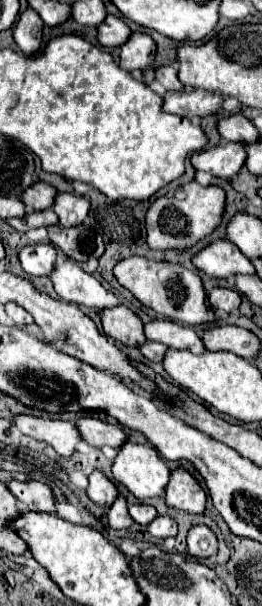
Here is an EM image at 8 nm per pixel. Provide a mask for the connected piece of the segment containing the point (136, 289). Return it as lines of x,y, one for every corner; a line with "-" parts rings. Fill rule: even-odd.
133,256
127,260
121,260
113,270
117,282
127,288
143,306
155,310
157,314
183,322
187,326
199,326
209,324
215,320
211,306
207,304
207,296
201,284
201,278
197,272
183,268
181,264
165,264
165,262
153,262
141,256

